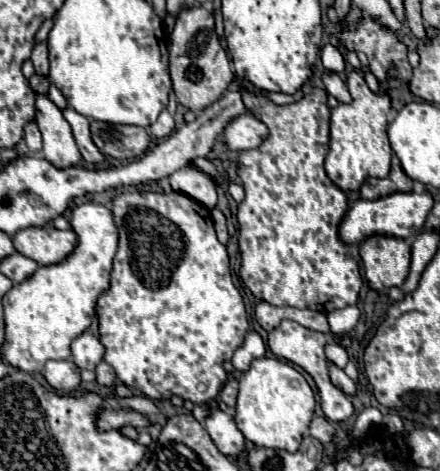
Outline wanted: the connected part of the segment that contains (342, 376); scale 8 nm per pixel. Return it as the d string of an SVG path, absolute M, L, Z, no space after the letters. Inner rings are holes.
M329 364L329 374L331 374L331 382L339 388L339 390L343 390L345 394L355 394L355 382L343 372L343 370L339 370L337 366L333 366L333 364Z

